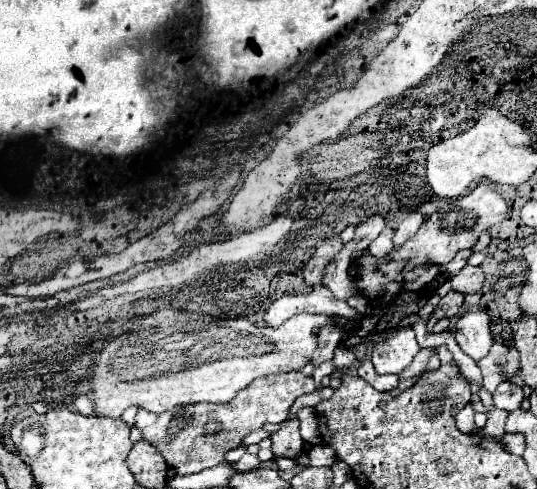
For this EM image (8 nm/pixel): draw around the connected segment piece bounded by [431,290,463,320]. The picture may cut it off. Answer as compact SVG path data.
M449 290L449 292L443 296L441 306L437 306L431 316L437 318L437 320L441 320L443 316L445 316L445 318L453 318L453 316L457 316L461 304L463 304L463 296L461 296L459 292L455 292L455 290Z

